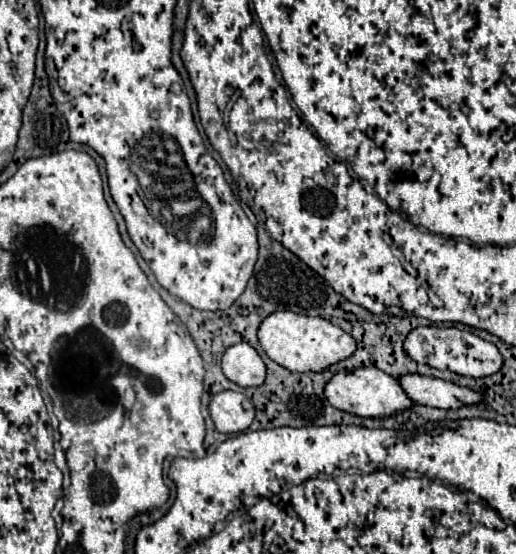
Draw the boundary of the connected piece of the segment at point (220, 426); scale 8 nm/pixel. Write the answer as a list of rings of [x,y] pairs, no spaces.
[[[224,390],[216,394],[208,406],[218,432],[236,434],[250,428],[254,420],[254,404],[242,392]]]

